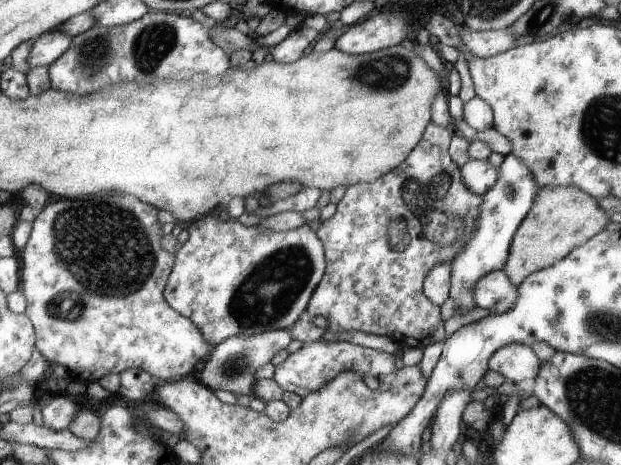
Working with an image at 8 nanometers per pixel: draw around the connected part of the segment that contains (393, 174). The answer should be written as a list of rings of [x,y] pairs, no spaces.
[[[431,121],[427,125],[425,133],[422,134],[422,141],[414,147],[413,153],[401,165],[395,167],[394,170],[388,171],[374,182],[359,182],[358,184],[346,187],[343,199],[339,201],[335,214],[331,218],[322,221],[321,226],[317,229],[317,234],[325,244],[326,271],[323,274],[322,281],[314,291],[314,295],[311,297],[305,313],[301,315],[301,319],[304,322],[311,322],[313,317],[322,315],[325,319],[329,320],[329,330],[333,332],[339,333],[339,331],[355,329],[355,331],[373,333],[373,335],[387,335],[395,339],[402,347],[419,347],[422,350],[429,344],[444,339],[444,323],[440,319],[440,307],[437,304],[431,303],[430,299],[427,299],[423,291],[425,279],[427,274],[439,264],[452,263],[453,259],[465,250],[465,246],[472,238],[472,233],[478,228],[479,207],[484,202],[484,197],[481,194],[474,194],[466,186],[466,183],[462,180],[461,167],[454,162],[454,159],[451,159],[449,147],[450,139],[454,133],[455,131],[452,127],[443,127]]]

